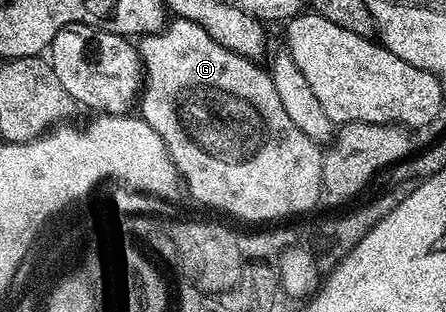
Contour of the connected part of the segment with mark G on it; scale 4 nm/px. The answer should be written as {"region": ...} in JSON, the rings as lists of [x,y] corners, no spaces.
{"region":[[[185,18],[169,21],[163,30],[157,34],[145,34],[139,39],[140,64],[142,67],[142,93],[138,98],[138,114],[143,118],[166,144],[168,154],[173,164],[180,172],[183,185],[204,206],[213,206],[216,210],[225,210],[236,218],[245,218],[248,222],[268,222],[271,218],[288,218],[291,214],[304,214],[316,206],[316,201],[322,198],[322,183],[324,180],[324,154],[318,148],[317,140],[311,139],[290,119],[289,113],[283,108],[283,102],[278,98],[278,91],[272,83],[271,73],[264,70],[253,59],[244,58],[230,48],[226,48],[218,40],[210,36],[206,28]]]}

